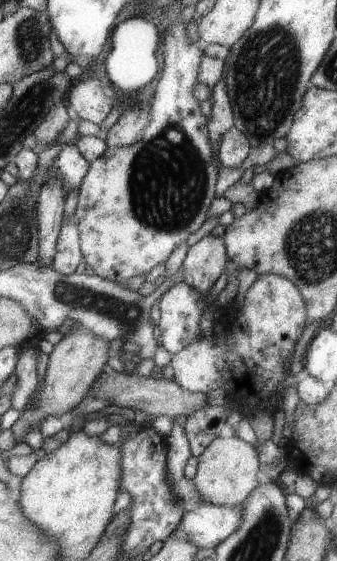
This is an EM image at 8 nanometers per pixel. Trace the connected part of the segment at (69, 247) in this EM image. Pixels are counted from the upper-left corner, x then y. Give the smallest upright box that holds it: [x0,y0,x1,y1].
[49,215,81,276]

